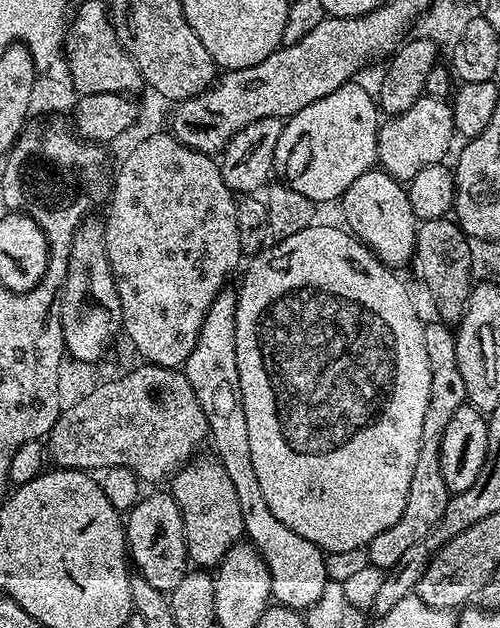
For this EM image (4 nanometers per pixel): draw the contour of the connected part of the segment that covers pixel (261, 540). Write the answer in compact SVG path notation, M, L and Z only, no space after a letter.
M224 289L214 298L208 313L202 322L200 333L196 337L196 345L187 357L184 370L191 389L196 393L196 401L204 409L207 424L210 427L209 438L212 440L212 451L220 461L224 473L228 473L232 486L236 488L236 501L240 501L240 517L245 538L253 543L255 549L262 554L262 559L268 565L268 573L272 581L270 594L275 604L290 607L293 611L305 612L314 602L321 600L321 593L328 580L326 572L326 558L321 547L312 541L300 537L292 529L288 529L268 509L268 501L264 501L264 492L260 490L260 480L256 477L256 469L252 465L252 448L248 445L248 417L244 417L244 405L240 393L240 377L236 369L236 305L238 304L235 292Z

